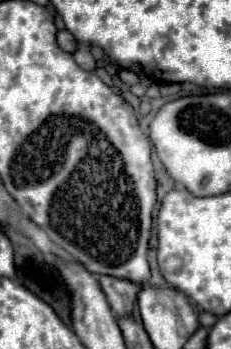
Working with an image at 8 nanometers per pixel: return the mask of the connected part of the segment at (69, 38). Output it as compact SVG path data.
M58 30L56 38L58 38L60 48L62 48L62 50L66 50L66 52L74 52L74 50L78 48L78 42L74 40L74 36L72 36L68 30Z

